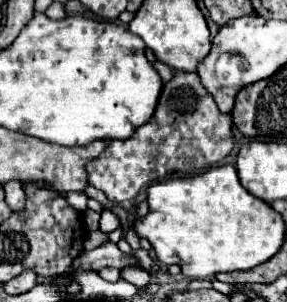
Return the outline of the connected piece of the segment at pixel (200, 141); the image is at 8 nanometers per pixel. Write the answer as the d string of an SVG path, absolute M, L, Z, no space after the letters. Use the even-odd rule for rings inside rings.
M173 69L171 81L163 83L161 97L153 117L135 129L125 141L109 141L107 149L87 163L89 185L103 191L109 201L125 203L137 197L143 187L149 187L167 175L197 175L217 165L233 149L233 121L217 109L213 95L201 85L195 71Z

